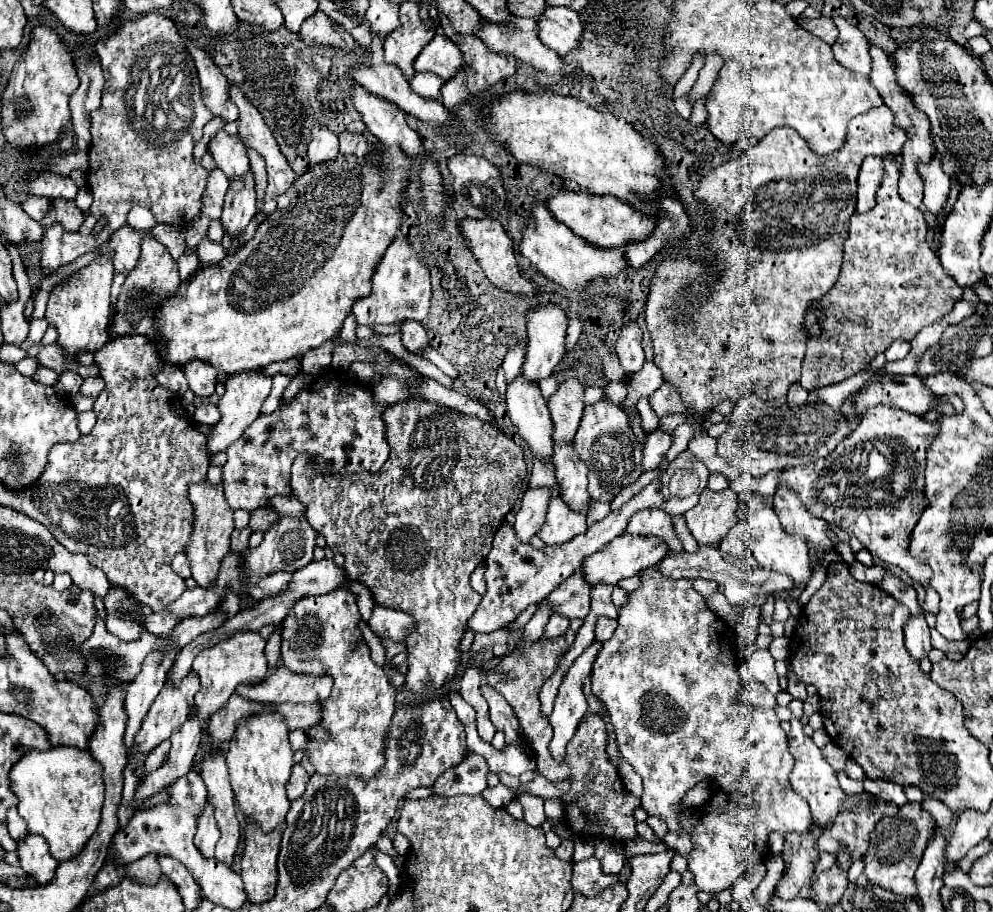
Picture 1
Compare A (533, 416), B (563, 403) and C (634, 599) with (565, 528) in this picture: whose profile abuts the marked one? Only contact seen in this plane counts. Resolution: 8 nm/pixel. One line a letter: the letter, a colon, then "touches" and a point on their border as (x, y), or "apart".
A: apart
B: apart
C: apart

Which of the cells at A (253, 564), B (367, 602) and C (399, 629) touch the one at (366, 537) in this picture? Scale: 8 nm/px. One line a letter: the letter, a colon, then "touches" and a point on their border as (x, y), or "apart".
A: touches (311, 525)
B: touches (365, 586)
C: touches (403, 612)

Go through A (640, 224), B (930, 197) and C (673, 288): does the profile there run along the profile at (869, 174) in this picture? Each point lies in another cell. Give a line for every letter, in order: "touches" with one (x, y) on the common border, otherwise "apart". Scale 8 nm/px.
A: apart
B: apart
C: touches (857, 178)

